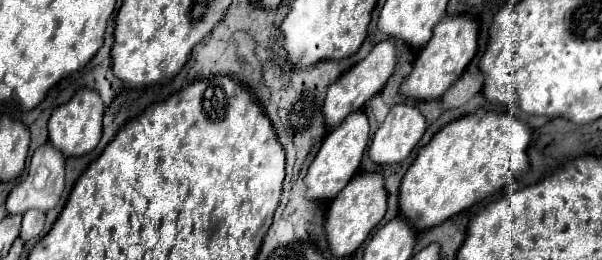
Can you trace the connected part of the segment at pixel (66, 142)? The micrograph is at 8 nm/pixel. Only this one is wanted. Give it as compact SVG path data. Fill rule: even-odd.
M94 89L76 91L74 97L68 103L60 105L48 121L48 133L50 133L52 147L56 147L66 157L82 157L90 153L100 143L102 117L104 117L104 103L100 95Z

